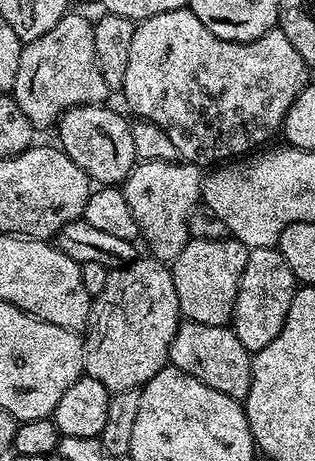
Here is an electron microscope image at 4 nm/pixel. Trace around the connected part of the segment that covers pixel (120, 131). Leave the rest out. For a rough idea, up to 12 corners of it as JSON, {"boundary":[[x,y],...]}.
{"boundary":[[108,104],[75,106],[54,133],[100,186],[137,164],[132,122]]}

